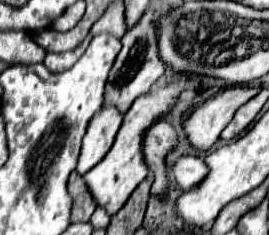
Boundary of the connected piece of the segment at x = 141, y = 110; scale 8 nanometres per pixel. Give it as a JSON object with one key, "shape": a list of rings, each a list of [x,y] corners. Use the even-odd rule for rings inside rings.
{"shape":[[[173,78],[163,88],[147,92],[141,98],[137,98],[131,104],[131,108],[125,112],[125,120],[121,124],[121,130],[119,130],[119,134],[115,138],[113,148],[107,152],[107,156],[95,168],[91,168],[85,174],[85,182],[87,182],[95,202],[99,206],[103,206],[109,214],[119,212],[121,206],[127,202],[127,198],[131,196],[131,192],[147,178],[149,168],[145,164],[145,158],[141,156],[141,136],[145,136],[145,128],[149,128],[149,124],[155,124],[157,120],[167,118],[167,114],[177,104],[177,100],[179,100],[183,90],[201,92],[203,84],[199,80],[191,80],[191,78]]]}

